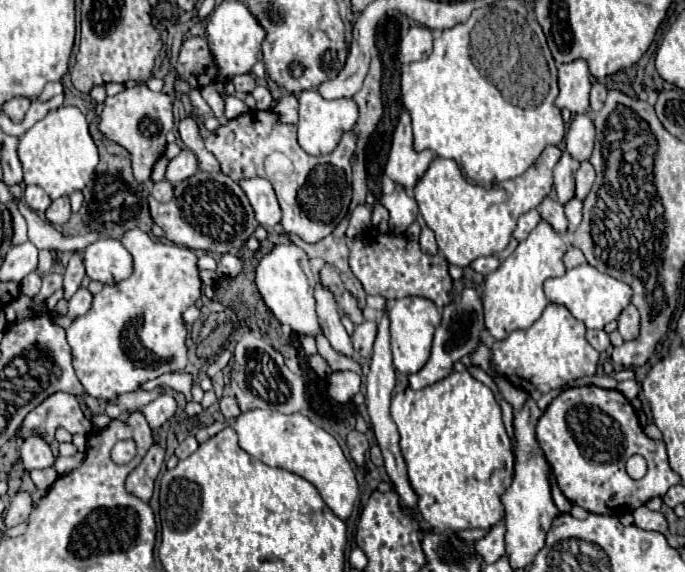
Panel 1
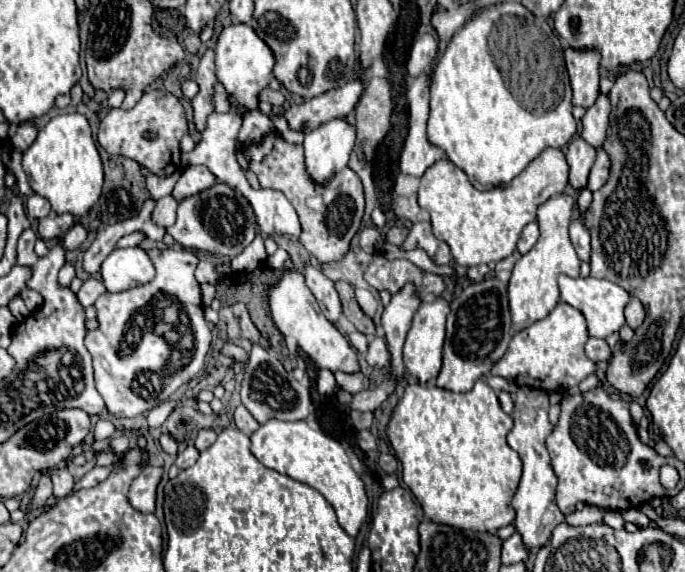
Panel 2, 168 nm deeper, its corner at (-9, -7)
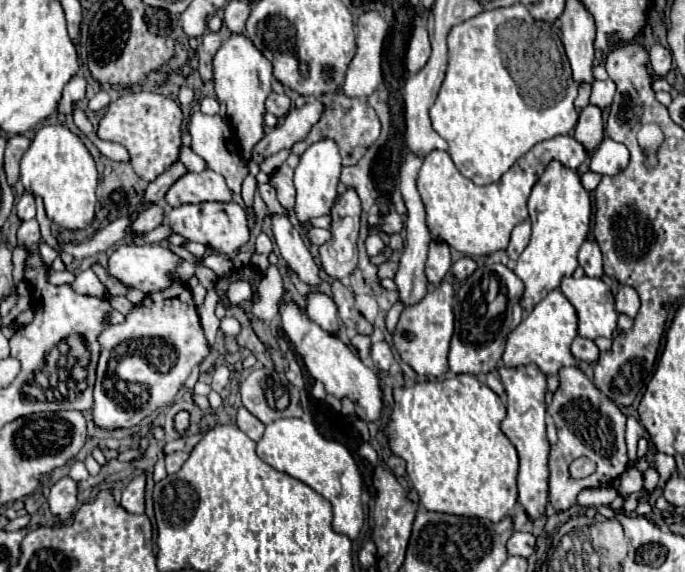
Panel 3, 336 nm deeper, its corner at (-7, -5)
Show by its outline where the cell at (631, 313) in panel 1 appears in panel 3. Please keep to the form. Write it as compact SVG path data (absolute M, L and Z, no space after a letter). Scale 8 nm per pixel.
M619 287L617 289L615 309L619 313L625 313L629 317L635 317L637 311L639 311L639 305L641 305L641 301L639 301L639 295L637 295L635 289L631 289L631 287Z

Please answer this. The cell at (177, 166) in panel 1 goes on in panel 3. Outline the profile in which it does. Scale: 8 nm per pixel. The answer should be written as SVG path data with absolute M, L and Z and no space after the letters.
M203 169L201 173L185 173L179 181L175 181L175 185L167 191L165 201L171 207L201 201L231 201L231 191L219 173Z

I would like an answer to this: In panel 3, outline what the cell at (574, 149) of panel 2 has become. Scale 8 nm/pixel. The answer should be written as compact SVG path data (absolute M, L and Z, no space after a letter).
M587 105L581 111L573 137L583 145L587 153L593 153L597 149L597 145L603 141L603 113L599 107Z

